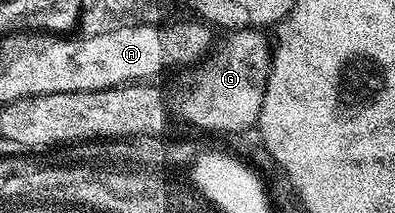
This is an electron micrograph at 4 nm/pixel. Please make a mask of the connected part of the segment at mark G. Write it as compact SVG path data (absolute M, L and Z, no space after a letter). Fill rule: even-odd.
M256 27L230 31L200 66L182 73L171 95L174 117L176 114L179 119L211 132L231 134L256 127L272 60L271 42L264 34L262 29Z

